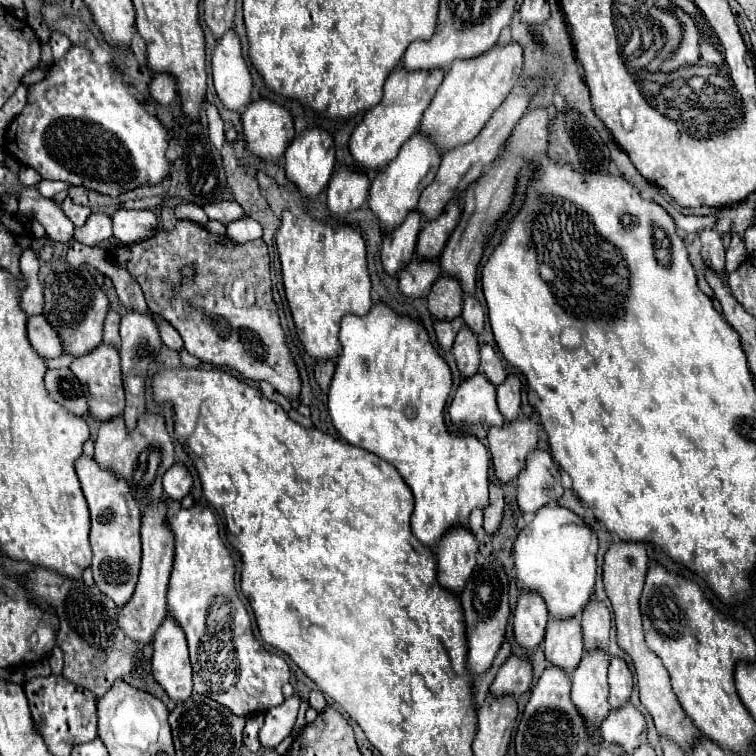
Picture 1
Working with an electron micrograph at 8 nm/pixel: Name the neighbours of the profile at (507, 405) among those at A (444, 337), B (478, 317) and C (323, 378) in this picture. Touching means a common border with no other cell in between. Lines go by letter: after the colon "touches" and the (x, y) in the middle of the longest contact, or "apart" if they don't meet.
A: apart
B: apart
C: apart

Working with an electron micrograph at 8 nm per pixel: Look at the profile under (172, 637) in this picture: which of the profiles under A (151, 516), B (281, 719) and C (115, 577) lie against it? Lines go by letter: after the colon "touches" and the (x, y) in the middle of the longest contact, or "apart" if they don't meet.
A: touches (158, 629)
B: apart
C: apart

